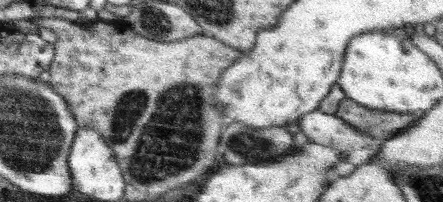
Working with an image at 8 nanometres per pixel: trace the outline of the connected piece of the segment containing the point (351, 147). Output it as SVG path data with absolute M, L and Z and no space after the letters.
M319 108L302 114L297 123L311 142L338 150L344 162L357 167L374 160L384 141L361 133L335 114L322 112Z

